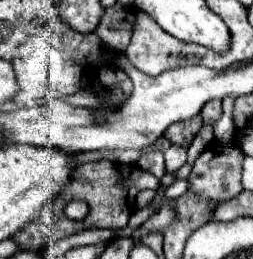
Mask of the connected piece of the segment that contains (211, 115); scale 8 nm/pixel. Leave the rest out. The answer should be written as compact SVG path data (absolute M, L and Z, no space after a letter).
M216 101L206 103L206 105L204 105L204 111L202 111L200 115L202 115L204 123L208 123L208 125L214 127L216 121L222 117L222 103L216 103Z

